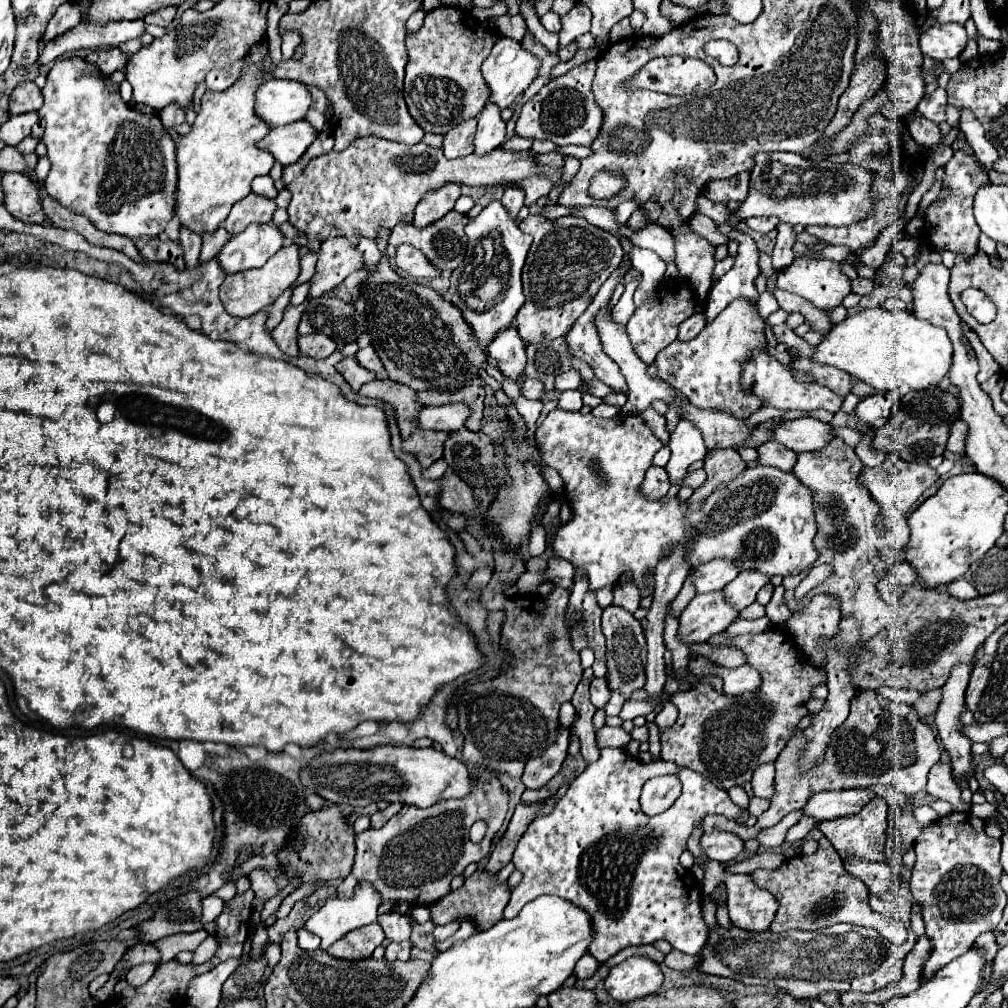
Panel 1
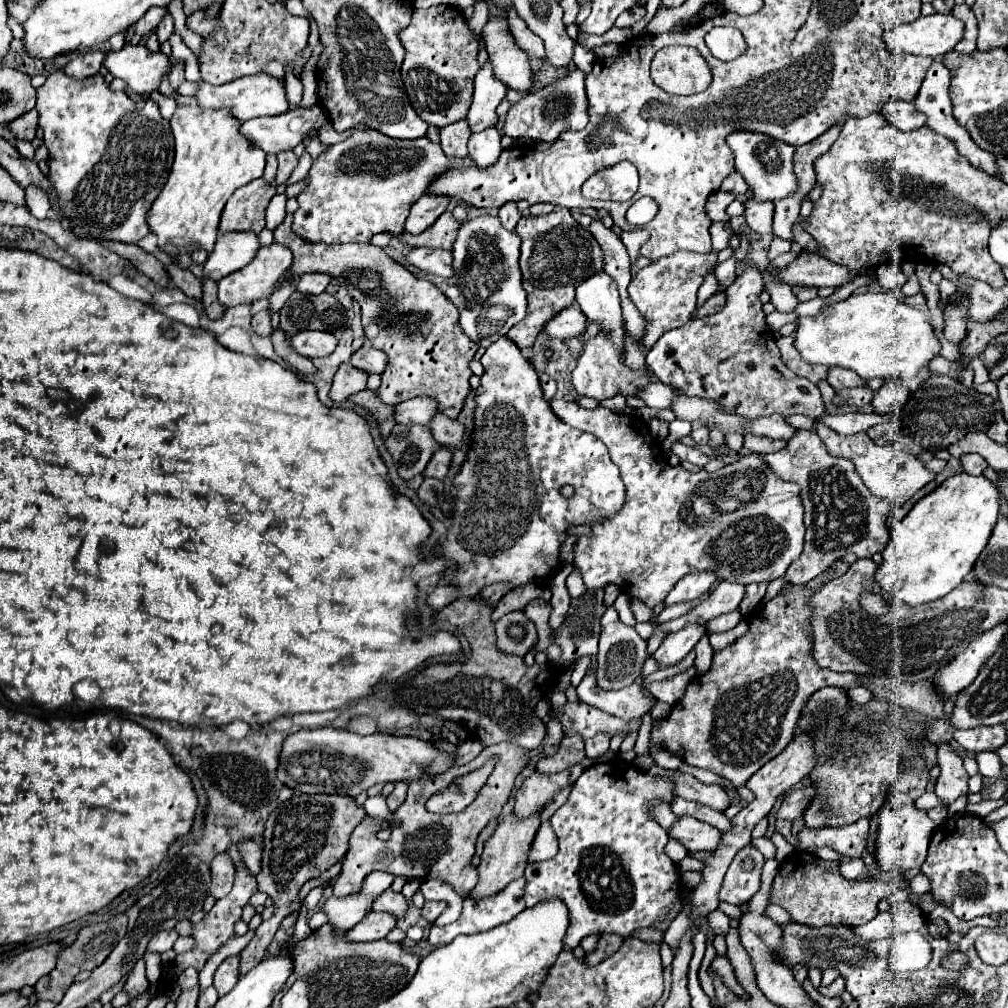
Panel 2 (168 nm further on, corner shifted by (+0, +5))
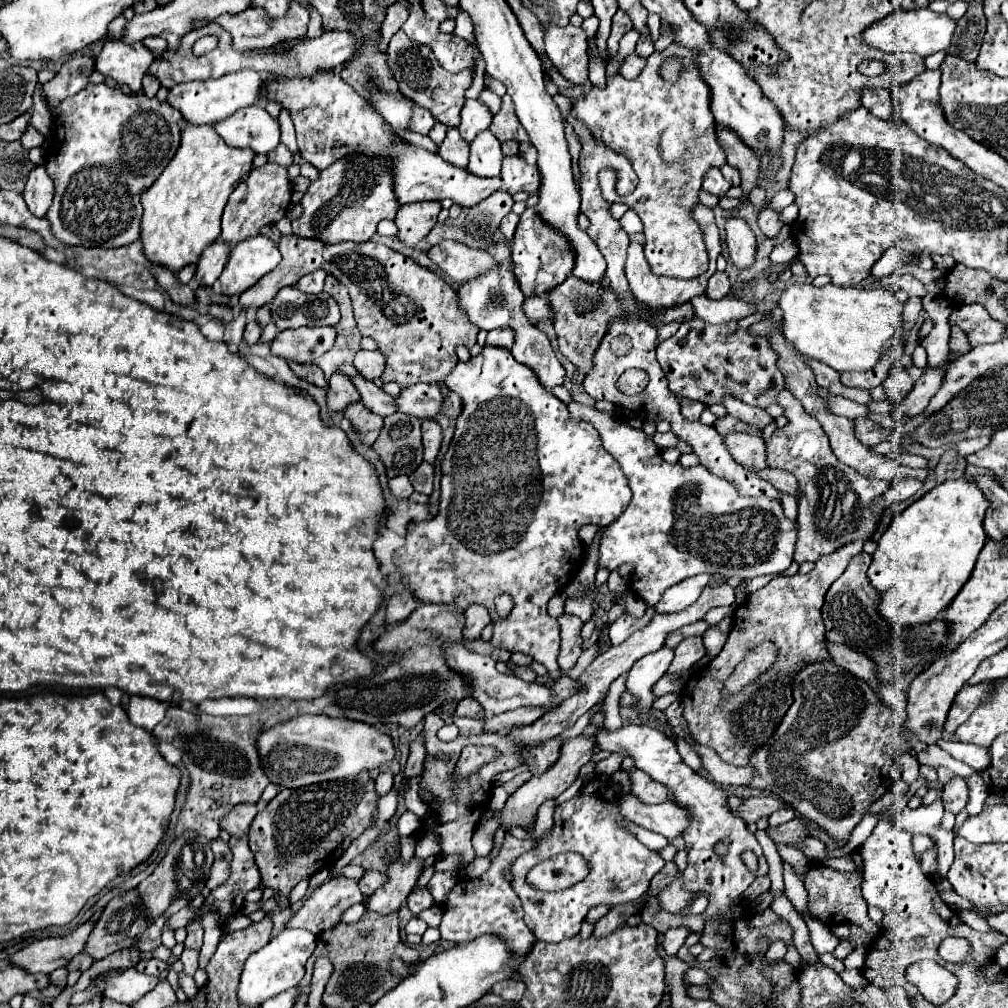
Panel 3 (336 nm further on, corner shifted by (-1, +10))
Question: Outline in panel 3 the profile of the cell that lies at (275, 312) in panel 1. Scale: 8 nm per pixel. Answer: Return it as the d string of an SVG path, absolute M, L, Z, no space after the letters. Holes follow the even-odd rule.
M256 321L248 323L246 331L244 331L244 343L246 345L254 345L260 339L260 333L262 333L262 329L260 329L260 325Z

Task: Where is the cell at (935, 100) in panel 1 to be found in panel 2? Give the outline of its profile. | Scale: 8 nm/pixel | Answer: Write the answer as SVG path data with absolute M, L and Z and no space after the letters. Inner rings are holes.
M934 62L929 68L925 80L918 92L917 98L913 101L915 108L919 108L925 116L927 116L927 126L951 140L955 140L955 144L959 146L961 154L967 154L967 160L975 162L975 166L979 166L981 170L985 170L991 176L997 176L997 166L995 166L995 158L991 156L991 152L985 152L981 148L975 146L975 142L971 142L971 136L959 126L959 122L955 122L953 118L953 105L950 98L950 71L943 63Z

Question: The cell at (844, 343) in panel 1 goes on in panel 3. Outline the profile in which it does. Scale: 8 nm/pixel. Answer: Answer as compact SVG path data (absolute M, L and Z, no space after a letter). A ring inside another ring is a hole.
M790 283L778 301L782 311L782 335L786 341L802 355L830 365L834 371L868 371L884 355L888 339L896 333L896 327L902 321L902 305L890 291L882 289L856 289L856 287L838 287L824 285L814 287L806 283Z

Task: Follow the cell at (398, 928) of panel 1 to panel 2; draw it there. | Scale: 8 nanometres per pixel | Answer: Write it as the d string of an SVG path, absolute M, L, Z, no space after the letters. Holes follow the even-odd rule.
M385 890L377 898L377 902L373 906L373 912L387 912L387 914L393 914L399 920L407 914L407 908L409 906L407 906L407 900L403 898L403 894L395 894L391 890Z

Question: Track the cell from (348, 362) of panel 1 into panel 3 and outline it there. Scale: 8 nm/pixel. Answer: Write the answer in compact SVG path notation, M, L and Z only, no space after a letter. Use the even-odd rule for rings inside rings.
M334 373L330 377L330 389L328 389L326 401L328 401L328 409L332 413L338 413L338 411L344 411L350 403L360 401L360 393L356 393L356 387L346 375Z

